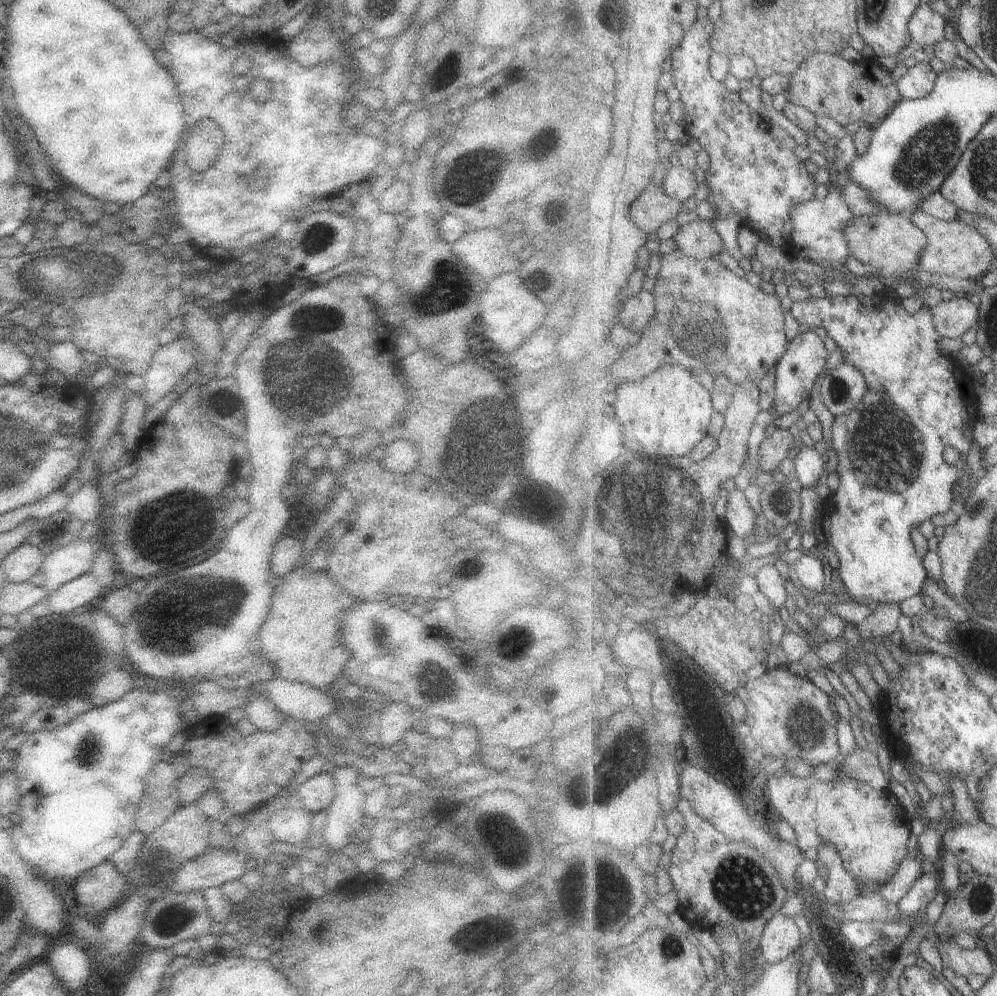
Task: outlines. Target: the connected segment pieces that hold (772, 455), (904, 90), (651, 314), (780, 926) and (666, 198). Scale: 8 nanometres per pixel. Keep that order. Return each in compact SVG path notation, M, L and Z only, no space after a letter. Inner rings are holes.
M776 429L775 433L760 445L758 456L760 471L778 474L780 465L790 456L794 445L795 436L791 429Z
M917 63L897 82L903 99L922 99L929 96L939 81L934 66L929 63Z
M642 290L638 294L629 294L622 308L622 322L626 328L643 333L644 329L655 320L658 297L656 291Z
M776 915L764 931L761 941L762 954L771 965L790 958L803 944L804 935L795 918Z
M652 183L634 201L631 208L632 220L645 230L657 233L666 222L676 219L683 212L683 202L672 198L665 185Z

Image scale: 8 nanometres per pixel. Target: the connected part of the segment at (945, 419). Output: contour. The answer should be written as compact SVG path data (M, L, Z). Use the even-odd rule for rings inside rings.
M813 296L793 303L792 313L803 328L817 326L829 334L842 350L844 360L853 363L867 376L870 389L860 407L836 418L833 426L841 486L823 503L826 537L837 550L841 579L856 601L864 604L869 599L878 604L901 603L907 598L925 596L922 588L928 580L928 570L924 568L924 556L916 549L913 531L956 504L970 450L977 443L969 438L969 431L981 415L975 392L976 379L957 359L942 351L940 340L943 336L936 326L933 308L924 305L920 312L910 314L903 304L895 302L892 312L886 312L882 306L876 308L871 302L870 297ZM948 446L958 449L961 454L956 465L944 460L944 450Z

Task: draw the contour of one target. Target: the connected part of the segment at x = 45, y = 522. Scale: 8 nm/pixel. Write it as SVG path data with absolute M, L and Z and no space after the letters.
M64 510L49 518L35 521L27 543L36 546L45 556L48 552L67 546L77 539L83 525L76 516Z

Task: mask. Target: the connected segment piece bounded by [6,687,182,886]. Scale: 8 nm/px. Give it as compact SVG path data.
M134 687L122 699L116 700L104 707L92 708L89 712L82 714L67 726L61 727L56 731L39 731L29 734L29 738L16 750L18 758L8 760L6 764L16 772L18 785L21 791L22 811L19 813L22 817L22 822L17 825L7 824L8 830L11 834L16 851L25 862L28 862L30 867L42 868L44 870L44 878L52 882L67 882L68 885L73 886L75 881L89 869L95 868L102 864L102 862L110 860L112 854L115 854L122 844L129 838L129 835L135 830L135 819L139 812L139 805L144 797L146 778L150 775L152 768L160 761L162 751L176 734L180 731L180 700L174 698L172 693L157 689L152 691L146 687Z

